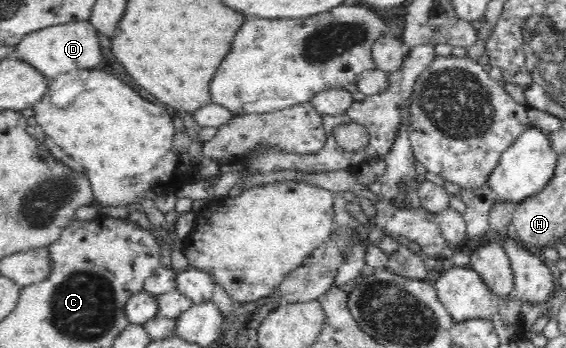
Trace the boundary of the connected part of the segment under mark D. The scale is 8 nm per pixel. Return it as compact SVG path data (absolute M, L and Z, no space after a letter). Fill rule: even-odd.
M89 20L55 25L25 35L16 44L16 59L21 59L43 73L46 79L68 74L75 70L92 69L102 61L102 45L98 30Z

